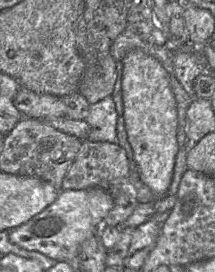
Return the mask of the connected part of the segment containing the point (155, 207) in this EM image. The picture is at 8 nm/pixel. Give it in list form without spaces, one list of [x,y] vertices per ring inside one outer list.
[[[118,116],[117,120],[117,137],[118,144],[126,151],[130,180],[136,188],[139,202],[126,220],[125,226],[137,228],[150,219],[163,225],[176,203],[176,194],[181,179],[188,169],[186,144],[184,147],[179,148],[177,153],[172,182],[168,191],[162,196],[157,196],[141,179],[138,165],[134,160],[132,147],[128,141],[125,120],[122,116]]]

